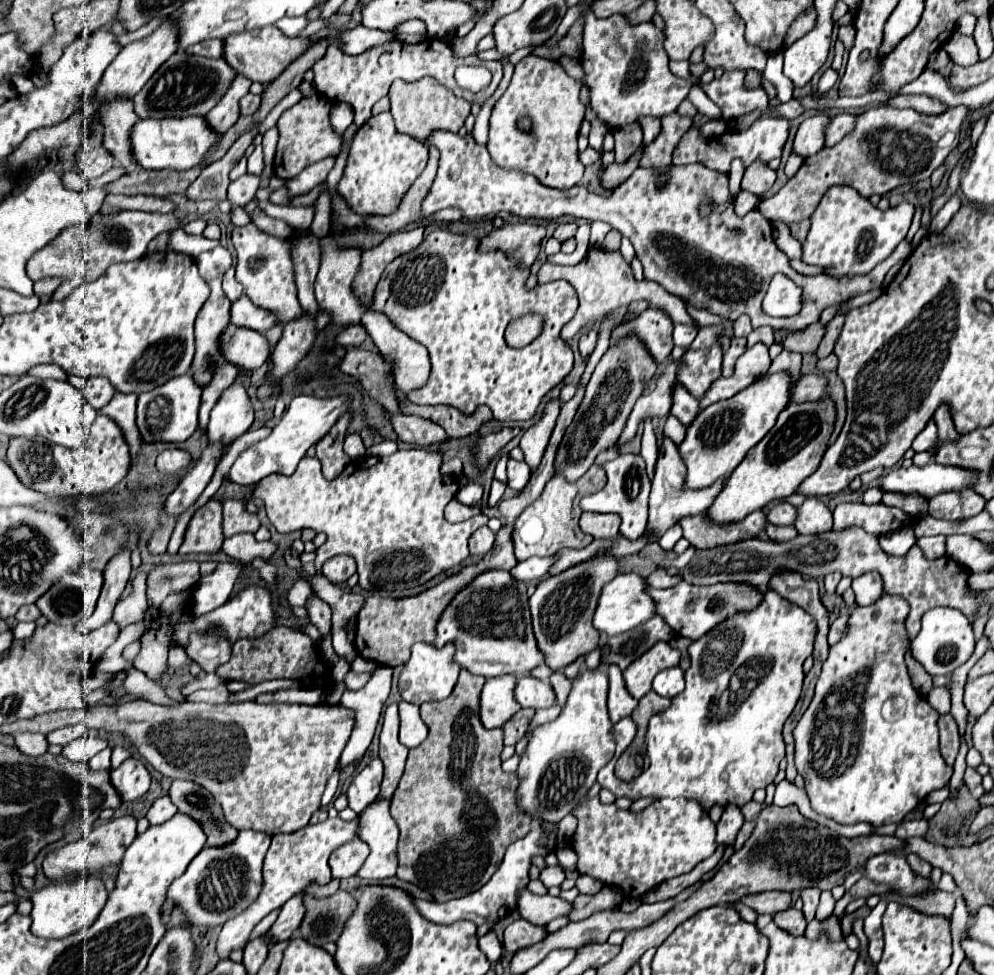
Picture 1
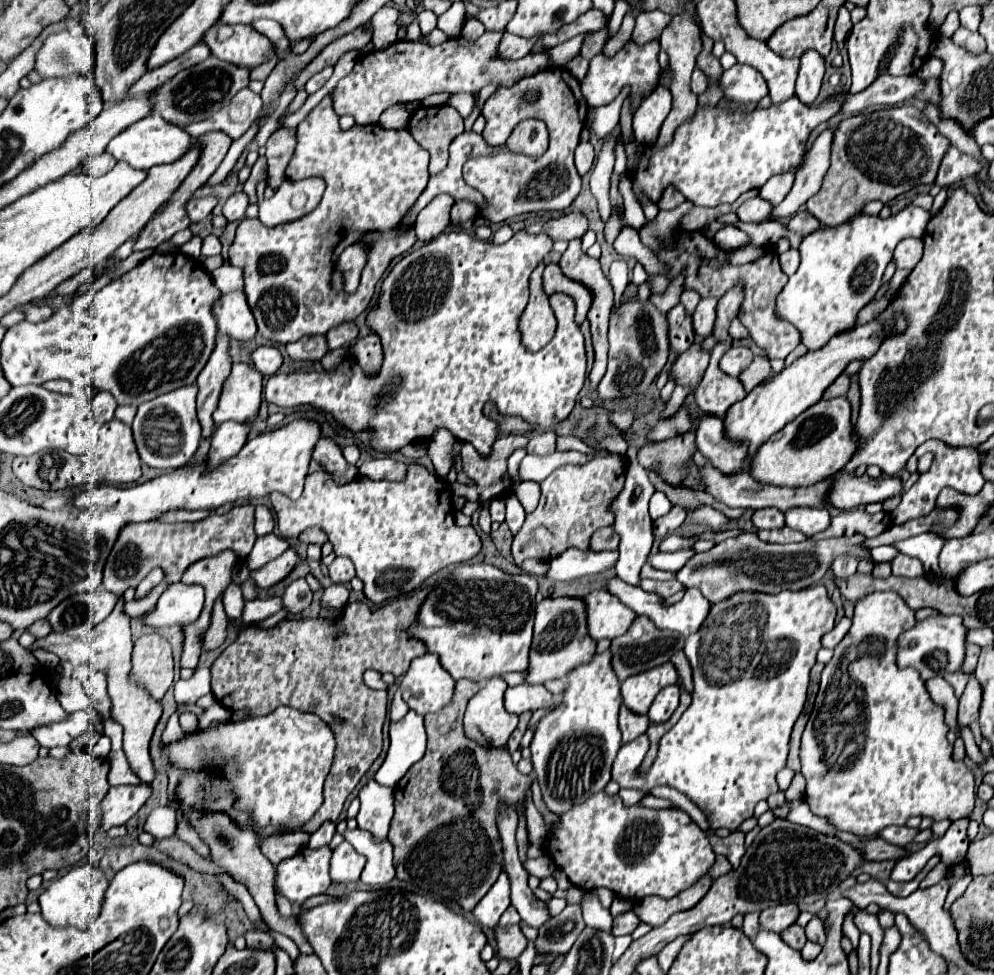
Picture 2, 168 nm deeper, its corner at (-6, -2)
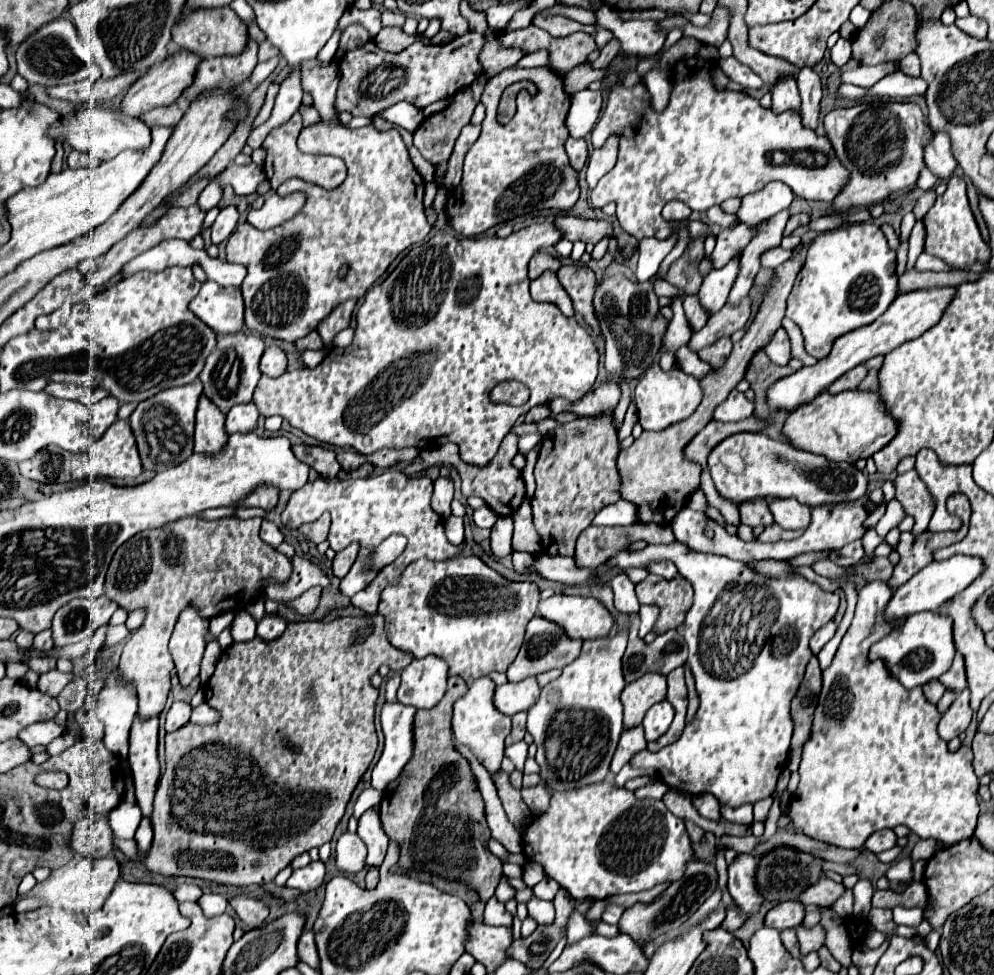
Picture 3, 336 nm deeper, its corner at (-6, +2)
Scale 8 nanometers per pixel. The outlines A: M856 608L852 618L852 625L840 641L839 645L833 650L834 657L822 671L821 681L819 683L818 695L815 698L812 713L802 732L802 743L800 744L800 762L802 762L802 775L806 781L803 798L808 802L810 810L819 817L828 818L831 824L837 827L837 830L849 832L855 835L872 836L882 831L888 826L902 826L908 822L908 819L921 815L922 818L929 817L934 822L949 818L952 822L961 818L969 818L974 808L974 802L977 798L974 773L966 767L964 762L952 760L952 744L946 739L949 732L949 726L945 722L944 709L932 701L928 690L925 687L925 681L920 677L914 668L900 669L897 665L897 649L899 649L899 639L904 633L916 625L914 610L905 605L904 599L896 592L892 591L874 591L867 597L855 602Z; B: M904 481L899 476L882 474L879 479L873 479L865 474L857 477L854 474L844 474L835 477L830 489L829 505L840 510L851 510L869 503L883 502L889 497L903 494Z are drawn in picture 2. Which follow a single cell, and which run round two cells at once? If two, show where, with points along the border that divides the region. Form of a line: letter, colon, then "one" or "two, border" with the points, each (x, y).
A: one
B: one

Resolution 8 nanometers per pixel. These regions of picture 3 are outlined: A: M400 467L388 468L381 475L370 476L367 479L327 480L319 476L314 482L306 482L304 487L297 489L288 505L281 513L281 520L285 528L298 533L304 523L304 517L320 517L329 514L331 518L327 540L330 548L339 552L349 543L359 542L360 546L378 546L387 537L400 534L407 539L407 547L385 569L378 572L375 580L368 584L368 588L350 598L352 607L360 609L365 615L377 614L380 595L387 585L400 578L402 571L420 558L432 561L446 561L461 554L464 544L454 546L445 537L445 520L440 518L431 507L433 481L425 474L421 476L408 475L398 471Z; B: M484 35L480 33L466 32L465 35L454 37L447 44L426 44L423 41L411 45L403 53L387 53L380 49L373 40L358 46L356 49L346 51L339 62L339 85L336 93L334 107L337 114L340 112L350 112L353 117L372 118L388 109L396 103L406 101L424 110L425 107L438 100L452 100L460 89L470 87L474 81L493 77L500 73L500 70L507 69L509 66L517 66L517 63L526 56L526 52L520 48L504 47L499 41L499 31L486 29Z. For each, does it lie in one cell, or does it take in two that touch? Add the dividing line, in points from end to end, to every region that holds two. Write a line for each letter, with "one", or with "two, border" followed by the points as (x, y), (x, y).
A: one
B: two, border (483, 35), (483, 42), (478, 53), (478, 62), (483, 76)

